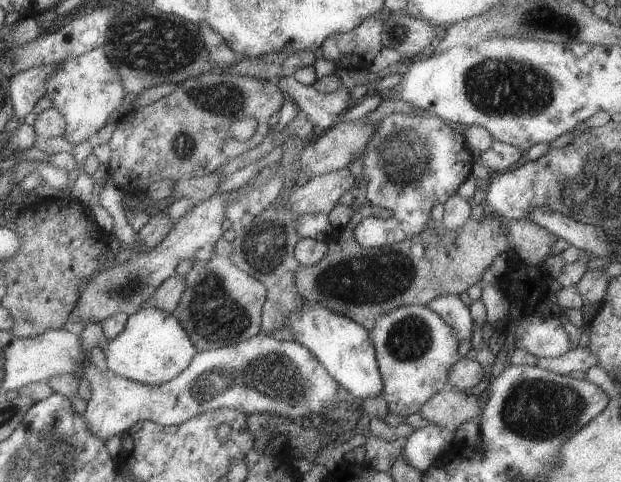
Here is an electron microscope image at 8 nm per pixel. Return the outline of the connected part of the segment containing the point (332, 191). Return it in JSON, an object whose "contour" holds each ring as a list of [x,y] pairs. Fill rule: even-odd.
{"contour":[[[347,168],[334,170],[324,175],[316,175],[301,182],[288,196],[286,208],[290,214],[325,215],[334,208],[344,192],[353,191],[354,177]]]}

